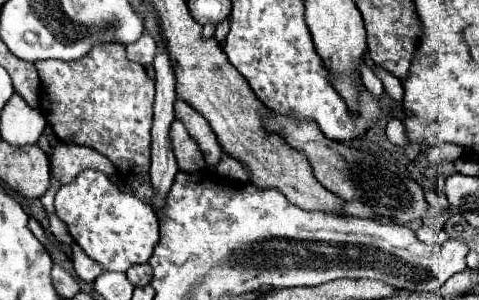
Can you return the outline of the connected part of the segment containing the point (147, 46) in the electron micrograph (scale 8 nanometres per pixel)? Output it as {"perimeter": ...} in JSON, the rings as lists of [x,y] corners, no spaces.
{"perimeter":[[[144,31],[144,37],[140,37],[140,41],[134,41],[132,45],[126,47],[126,53],[128,53],[128,59],[134,61],[134,63],[140,63],[140,65],[150,65],[156,57],[156,41],[152,35],[148,35]]]}

